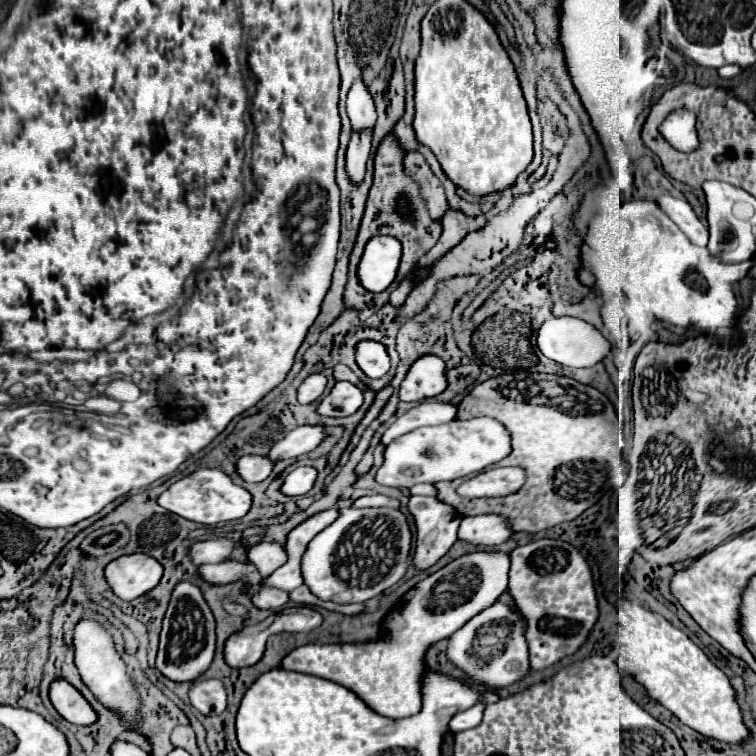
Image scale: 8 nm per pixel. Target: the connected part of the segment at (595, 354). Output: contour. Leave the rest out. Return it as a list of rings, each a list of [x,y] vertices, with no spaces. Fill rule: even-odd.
[[[551,317],[537,331],[537,347],[547,357],[563,367],[593,367],[611,351],[611,343],[587,321],[577,317]]]

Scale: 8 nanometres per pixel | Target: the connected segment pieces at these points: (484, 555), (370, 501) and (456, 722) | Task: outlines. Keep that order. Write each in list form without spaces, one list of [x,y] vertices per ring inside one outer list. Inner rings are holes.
[[[475,551],[453,559],[441,571],[429,575],[427,579],[419,581],[415,589],[405,595],[405,605],[401,607],[397,617],[387,617],[387,639],[369,641],[369,643],[345,643],[345,645],[319,645],[309,643],[303,647],[293,649],[281,663],[287,671],[299,671],[315,677],[323,677],[335,681],[355,695],[359,695],[369,709],[375,713],[389,717],[389,719],[405,719],[413,717],[421,711],[421,673],[425,667],[425,651],[431,643],[451,637],[463,623],[471,617],[487,609],[497,601],[497,597],[507,589],[507,573],[509,573],[509,555],[503,551]]]
[[[367,495],[367,497],[359,497],[351,507],[355,507],[355,509],[363,509],[363,507],[395,507],[395,509],[399,509],[399,501],[383,497],[383,495]]]
[[[475,705],[475,707],[467,709],[467,711],[461,711],[461,713],[457,713],[457,715],[451,719],[451,723],[449,723],[449,729],[451,729],[453,733],[459,733],[459,731],[467,731],[467,729],[473,729],[473,727],[477,727],[477,725],[481,723],[483,709],[485,709],[483,705]]]

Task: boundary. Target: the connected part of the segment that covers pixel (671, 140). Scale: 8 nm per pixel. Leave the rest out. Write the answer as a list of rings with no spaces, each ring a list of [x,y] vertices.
[[[679,109],[665,117],[665,121],[659,127],[659,133],[673,149],[689,153],[697,149],[700,144],[695,123],[697,123],[695,113],[687,109]]]

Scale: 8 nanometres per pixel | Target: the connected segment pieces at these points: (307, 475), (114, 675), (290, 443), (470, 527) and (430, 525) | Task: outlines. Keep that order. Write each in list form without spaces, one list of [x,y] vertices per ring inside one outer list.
[[[297,467],[285,477],[285,483],[281,485],[281,493],[287,497],[303,497],[311,491],[315,479],[317,479],[317,471],[313,467]]]
[[[83,619],[81,623],[75,625],[73,643],[75,643],[75,665],[77,665],[79,673],[81,673],[81,679],[95,693],[95,697],[99,697],[99,701],[103,705],[107,705],[109,709],[119,711],[123,715],[123,719],[127,719],[131,723],[139,721],[141,715],[139,715],[137,689],[133,687],[131,677],[125,673],[125,663],[117,655],[107,631],[103,627],[99,627],[95,621]]]
[[[299,425],[291,433],[287,433],[279,443],[273,445],[273,449],[267,453],[269,459],[281,461],[305,455],[319,447],[319,443],[327,437],[323,425]]]
[[[477,515],[465,517],[465,523],[459,527],[459,539],[473,545],[499,545],[511,537],[511,529],[501,515]]]
[[[409,497],[409,513],[413,515],[415,527],[417,527],[413,567],[419,571],[425,571],[431,565],[435,565],[449,551],[449,547],[457,541],[457,527],[463,517],[457,515],[453,507],[441,503],[435,497]]]

